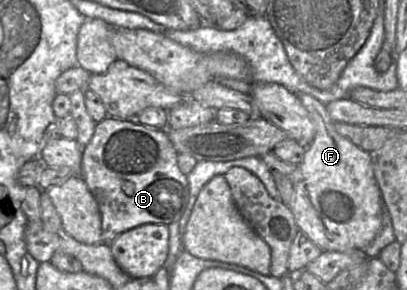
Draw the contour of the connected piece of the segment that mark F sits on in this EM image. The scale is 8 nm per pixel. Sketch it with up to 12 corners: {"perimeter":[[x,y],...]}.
{"perimeter":[[325,104],[289,176],[296,224],[323,251],[364,249],[384,212],[371,155]]}

